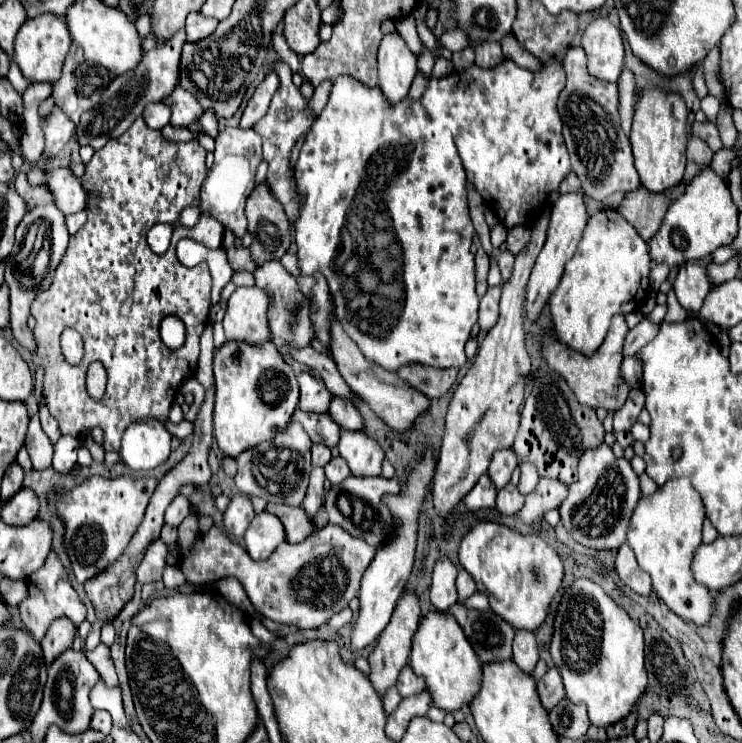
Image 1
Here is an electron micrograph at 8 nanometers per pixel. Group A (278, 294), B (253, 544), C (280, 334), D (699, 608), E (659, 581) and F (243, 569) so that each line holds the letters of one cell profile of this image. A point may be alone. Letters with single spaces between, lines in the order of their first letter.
A C
B
D E
F

